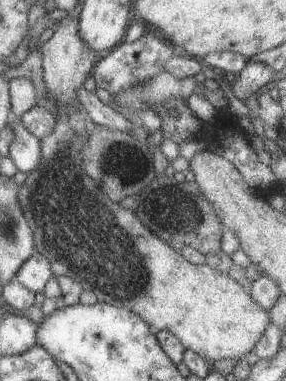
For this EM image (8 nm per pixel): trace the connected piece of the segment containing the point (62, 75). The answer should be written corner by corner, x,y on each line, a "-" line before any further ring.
68,18
62,19
61,22
55,21
52,29
44,37
40,46
41,65
43,83
46,89
46,95
54,102
56,112
54,119
56,120
51,133
45,135
44,138
38,140
40,149
40,158
38,164
32,170
26,173
25,180
19,184
19,191
16,197
19,199
20,208
24,212
25,219
28,220
28,226
32,230
33,243
35,251
43,256
50,263
50,270
53,276
67,276
75,283
75,288
83,291
91,291
94,293
97,302
105,302
106,304
125,308
137,314
153,331
167,330
170,331
181,343
185,350
193,350
197,355
209,361
217,361
221,359
233,358
239,360
252,351
254,343
257,343
259,336
264,333
266,325
270,322
268,311
259,307
252,297
246,292
234,279
229,277
225,272
215,271
207,264
192,264
188,262
181,254
176,252
170,245
167,245
162,239
159,239
150,229
147,229
141,220
136,216
136,213
129,208
122,208
117,202
111,203
105,197
105,194
100,190
91,177
86,174
84,165
82,164
82,150
84,144
90,137
89,117
84,106
78,100
76,91
83,86
83,81
87,79
87,75
91,74
94,68
94,63
97,60
95,54
81,41
77,31
77,19
71,20

